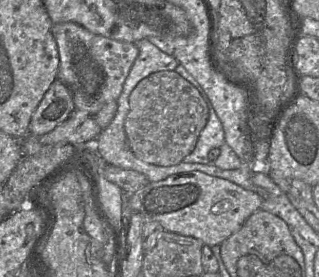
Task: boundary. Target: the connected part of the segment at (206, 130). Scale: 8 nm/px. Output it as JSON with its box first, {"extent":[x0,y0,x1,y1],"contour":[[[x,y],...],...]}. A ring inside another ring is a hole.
{"extent":[175,64,225,164],"contour":[[[180,64],[176,67],[175,71],[197,89],[209,110],[207,123],[199,134],[194,150],[183,161],[185,163],[214,164],[214,162],[208,159],[208,153],[211,149],[219,148],[225,142],[222,124],[209,97],[195,78]]]}

